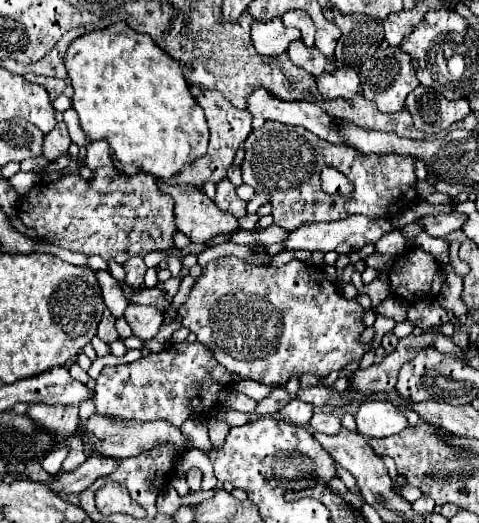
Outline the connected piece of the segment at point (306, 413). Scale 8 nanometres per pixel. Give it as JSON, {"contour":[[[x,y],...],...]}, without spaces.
{"contour":[[[290,400],[282,410],[280,410],[280,418],[290,422],[290,424],[296,424],[296,426],[306,426],[310,422],[314,414],[314,408],[312,404],[306,404],[302,400]]]}

